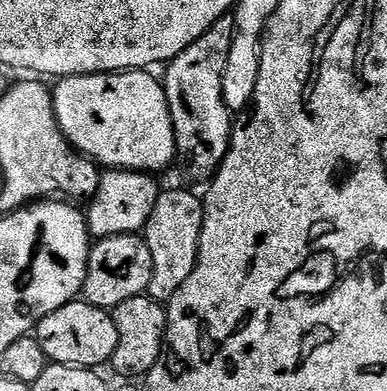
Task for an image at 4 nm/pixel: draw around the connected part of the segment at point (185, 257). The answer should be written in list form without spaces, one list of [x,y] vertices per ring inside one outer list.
[[[165,188],[161,192],[142,230],[144,242],[150,247],[150,259],[154,259],[154,275],[150,279],[147,296],[167,303],[176,294],[178,287],[190,279],[190,271],[194,271],[198,259],[203,222],[204,203],[199,196],[195,197],[184,189]]]

